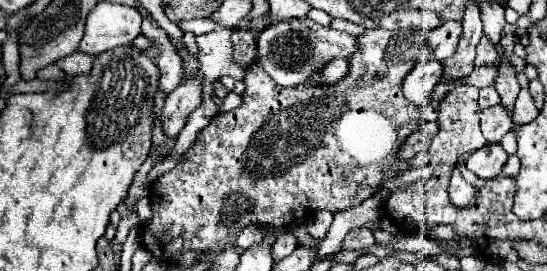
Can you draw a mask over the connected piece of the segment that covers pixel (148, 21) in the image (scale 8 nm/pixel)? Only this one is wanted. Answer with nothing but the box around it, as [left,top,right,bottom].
[142,16,184,92]

